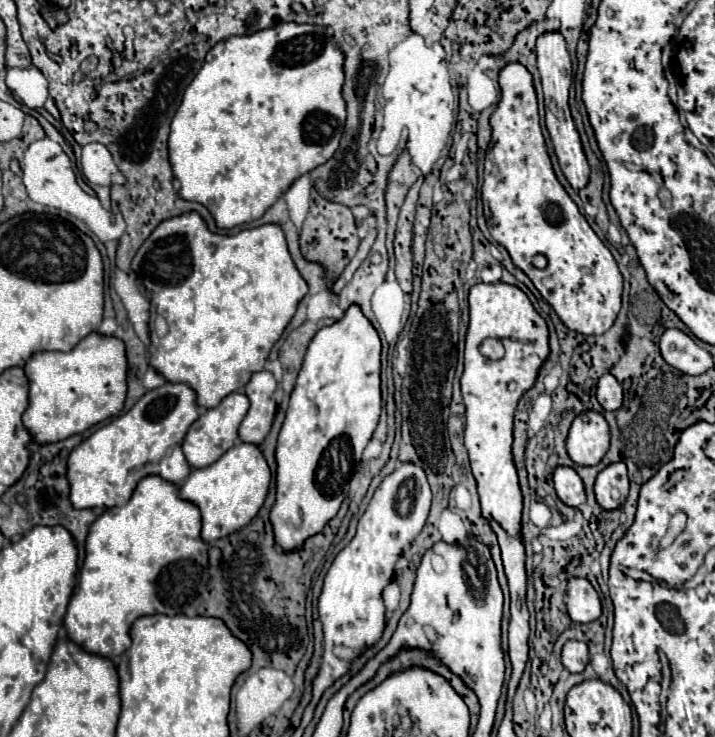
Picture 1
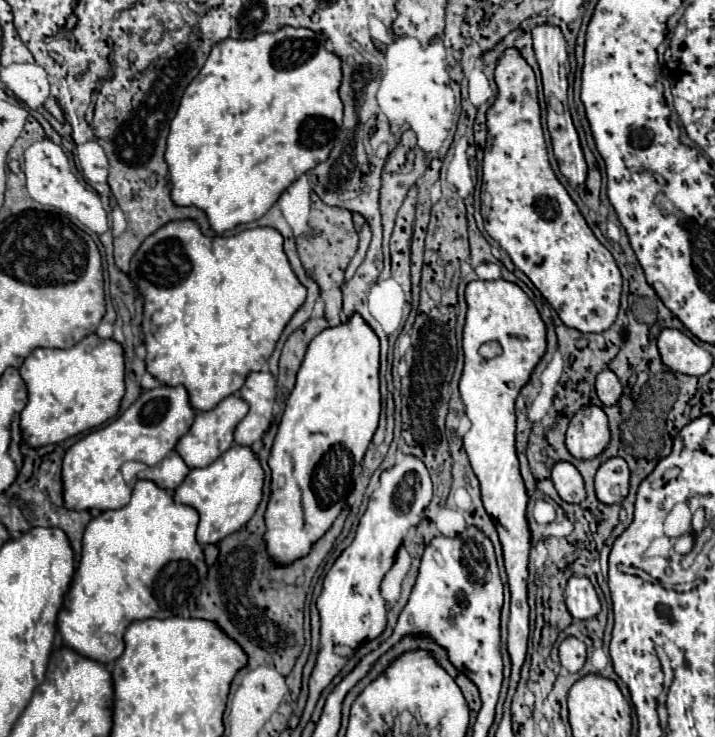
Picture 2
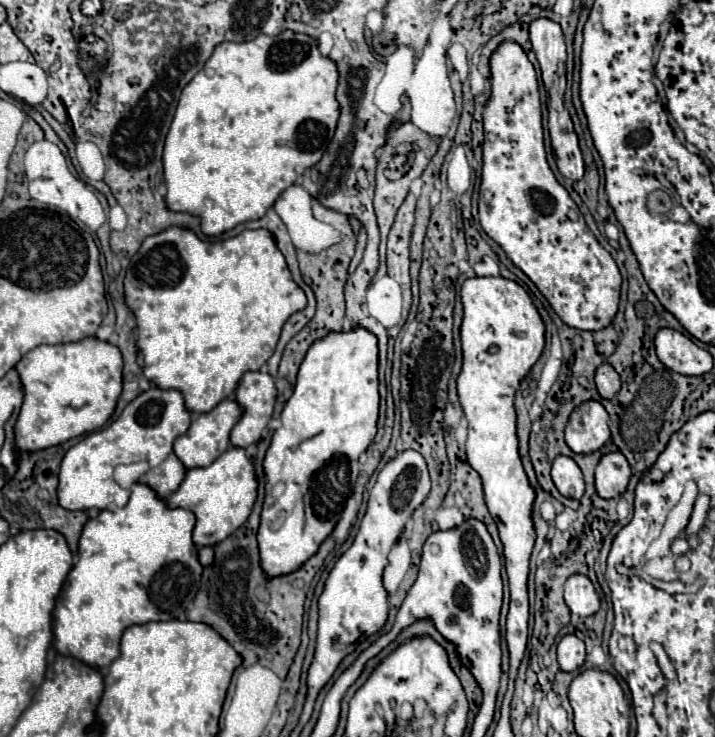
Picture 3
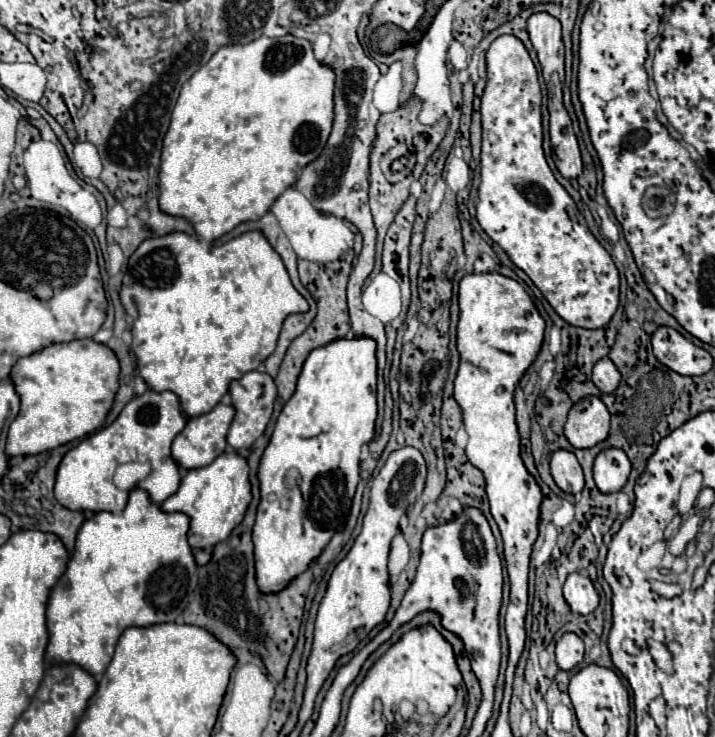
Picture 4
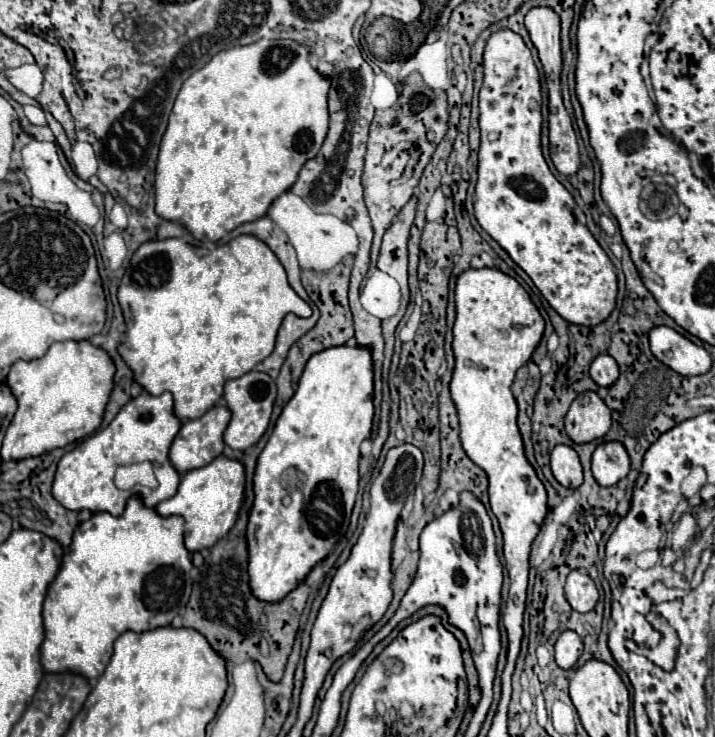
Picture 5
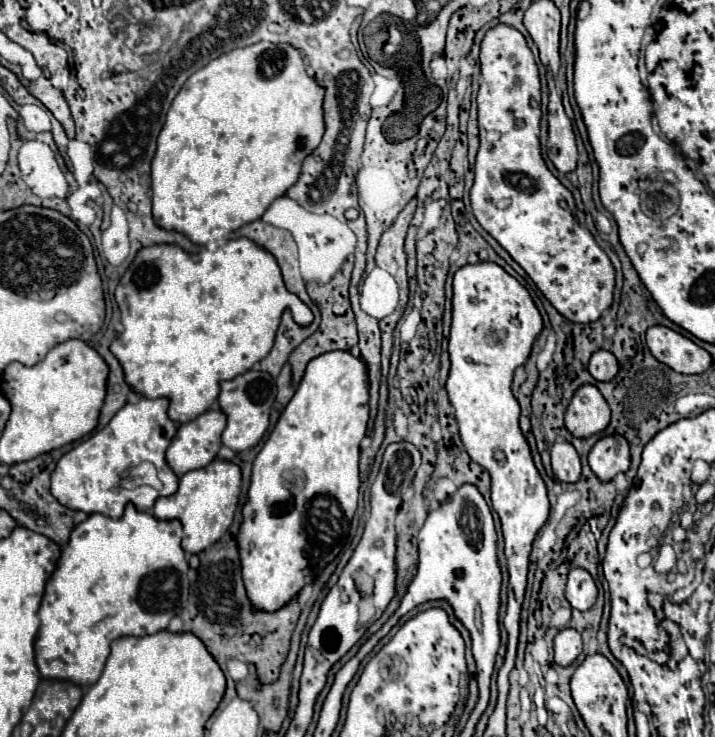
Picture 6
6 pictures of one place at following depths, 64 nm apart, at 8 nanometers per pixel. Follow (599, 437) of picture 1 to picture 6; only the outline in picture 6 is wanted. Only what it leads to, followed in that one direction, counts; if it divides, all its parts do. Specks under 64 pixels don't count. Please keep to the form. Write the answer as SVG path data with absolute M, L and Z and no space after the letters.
M582 386L566 410L566 428L576 438L600 434L610 424L610 408L596 386Z

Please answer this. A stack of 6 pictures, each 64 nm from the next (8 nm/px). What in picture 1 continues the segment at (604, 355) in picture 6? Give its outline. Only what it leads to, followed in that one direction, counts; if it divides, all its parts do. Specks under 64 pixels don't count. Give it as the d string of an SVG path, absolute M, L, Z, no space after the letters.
M604 374L598 382L598 388L596 388L596 394L598 394L598 402L604 410L608 412L614 412L622 406L622 386L618 384L618 380L612 376L612 374Z

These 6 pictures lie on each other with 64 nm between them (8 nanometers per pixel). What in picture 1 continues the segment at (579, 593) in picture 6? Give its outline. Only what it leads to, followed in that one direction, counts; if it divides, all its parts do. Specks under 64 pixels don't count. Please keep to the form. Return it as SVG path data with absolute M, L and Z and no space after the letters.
M570 578L566 588L566 608L576 624L588 624L602 614L600 598L592 584L584 578Z

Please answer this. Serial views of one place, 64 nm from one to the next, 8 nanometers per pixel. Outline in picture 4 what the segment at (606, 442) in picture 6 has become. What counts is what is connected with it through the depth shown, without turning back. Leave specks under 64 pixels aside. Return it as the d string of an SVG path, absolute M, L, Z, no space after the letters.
M618 448L602 450L594 462L594 480L602 494L620 492L630 476L630 460Z

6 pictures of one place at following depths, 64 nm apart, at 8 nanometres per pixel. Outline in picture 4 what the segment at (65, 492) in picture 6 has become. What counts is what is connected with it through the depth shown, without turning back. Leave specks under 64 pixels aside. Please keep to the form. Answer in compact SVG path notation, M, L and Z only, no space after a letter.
M146 390L142 396L130 400L110 426L92 432L78 446L66 452L56 476L56 500L70 510L122 510L126 506L128 492L114 486L112 472L118 464L124 462L150 462L152 472L146 480L140 482L140 488L150 494L152 502L162 504L178 490L180 484L180 466L172 458L170 446L172 440L184 430L186 422L188 418L184 416L180 400L174 392Z

